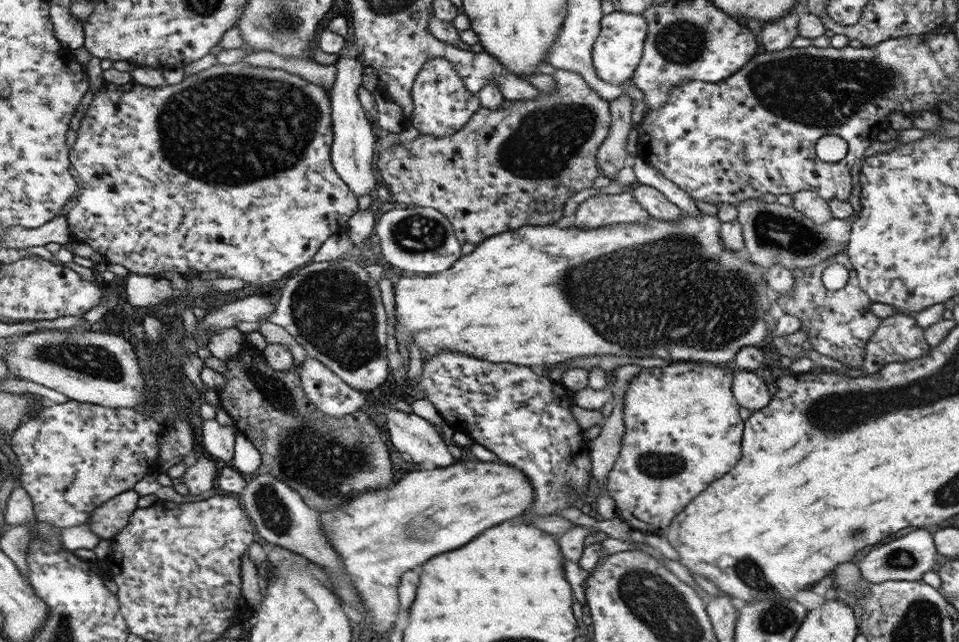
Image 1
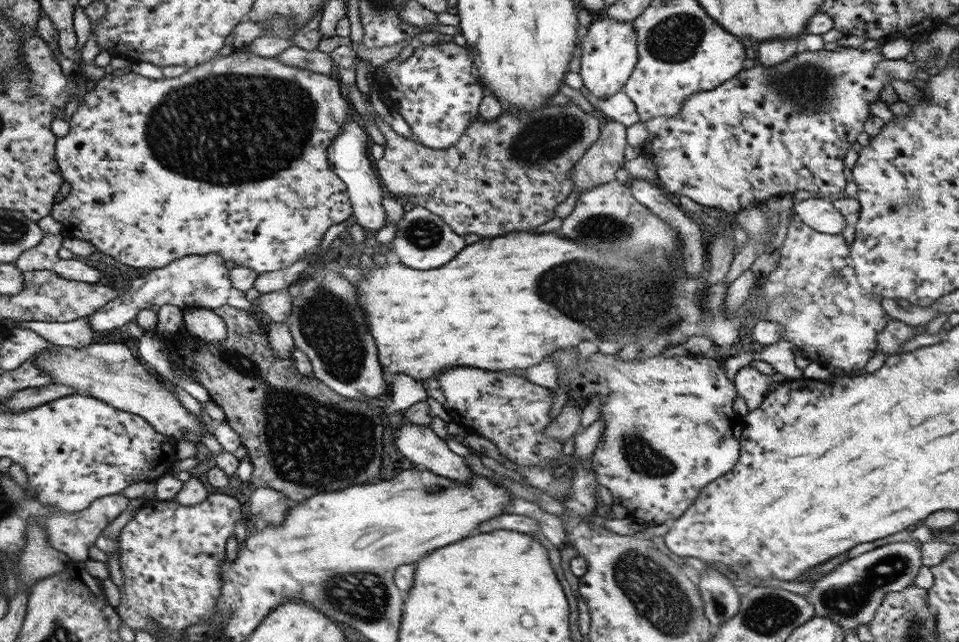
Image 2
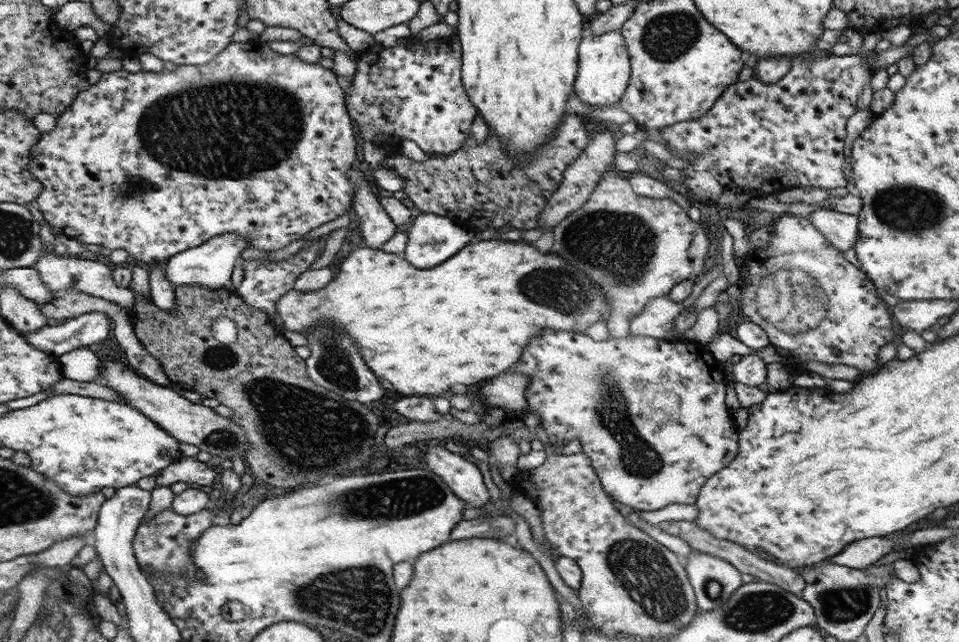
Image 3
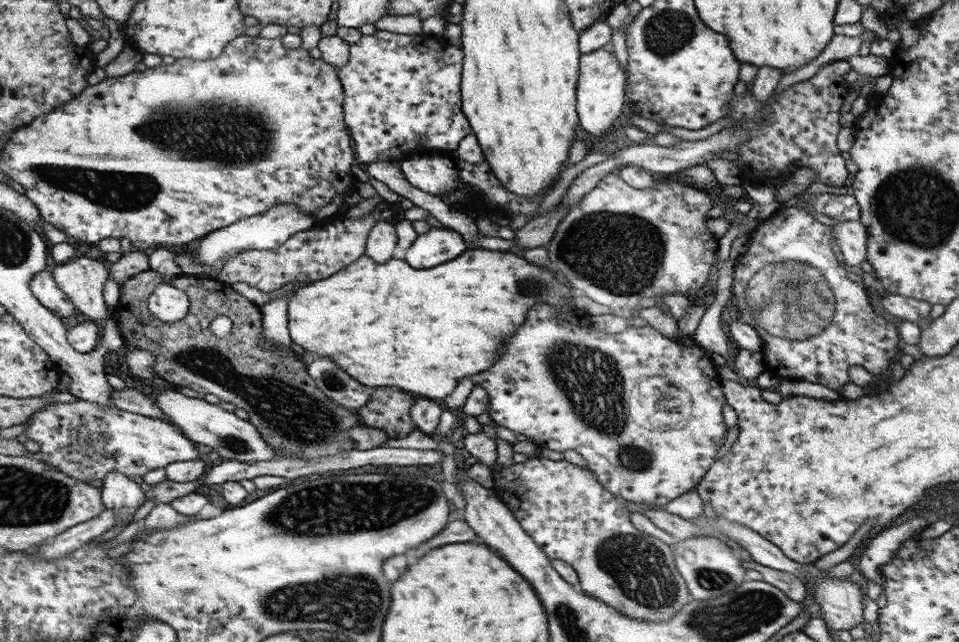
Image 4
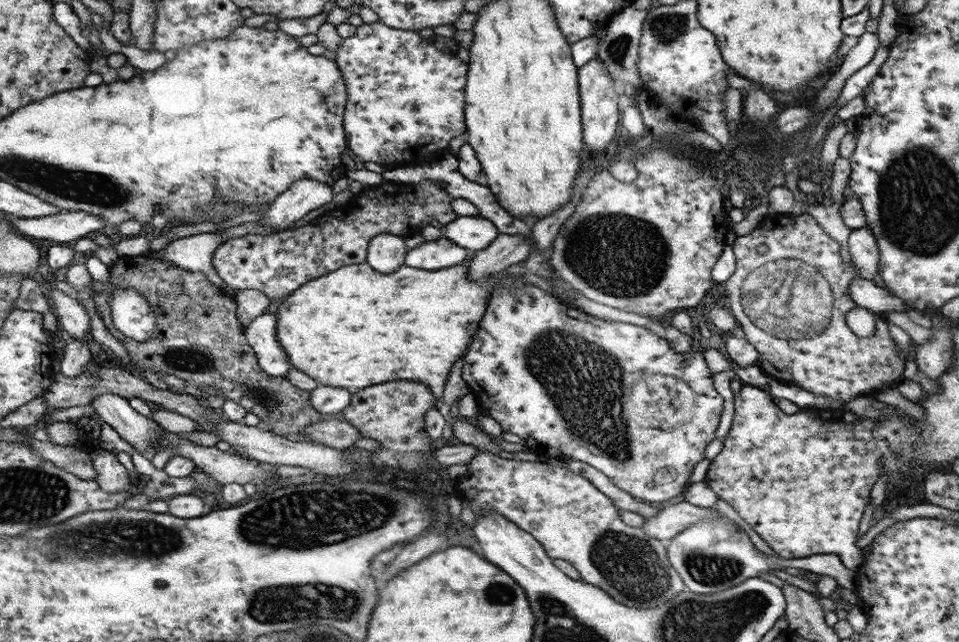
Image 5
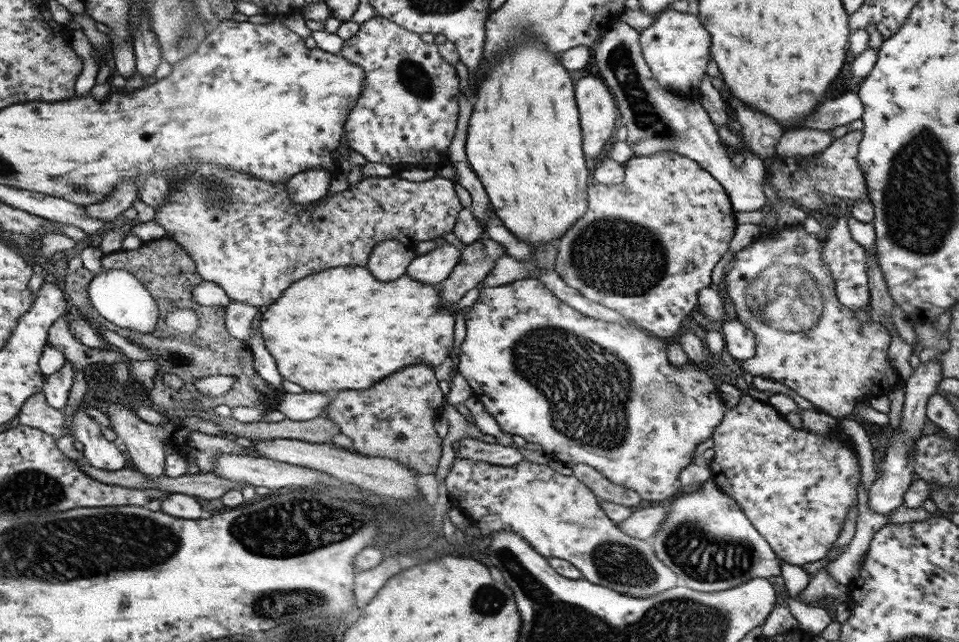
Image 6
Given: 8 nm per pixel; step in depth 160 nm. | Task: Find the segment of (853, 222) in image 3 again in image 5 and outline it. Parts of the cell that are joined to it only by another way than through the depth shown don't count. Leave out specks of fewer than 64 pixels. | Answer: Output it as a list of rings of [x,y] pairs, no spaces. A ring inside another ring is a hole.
[[[868,227],[851,229],[848,237],[848,252],[859,277],[873,281],[879,273],[879,248]]]

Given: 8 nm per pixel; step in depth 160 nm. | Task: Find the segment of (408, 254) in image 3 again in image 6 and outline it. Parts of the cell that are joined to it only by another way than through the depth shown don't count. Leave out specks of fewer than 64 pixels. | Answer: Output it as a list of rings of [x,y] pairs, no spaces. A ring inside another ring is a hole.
[[[451,243],[437,246],[423,255],[416,255],[406,274],[422,284],[439,286],[450,277],[450,273],[461,260],[461,252]]]

